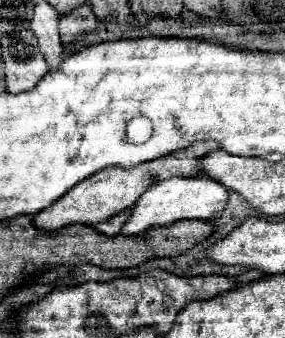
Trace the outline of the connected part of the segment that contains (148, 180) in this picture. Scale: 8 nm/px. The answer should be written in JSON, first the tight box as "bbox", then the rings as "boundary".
{"bbox":[33,142,219,230],"boundary":[[[199,142],[199,144],[191,144],[179,152],[171,152],[171,156],[161,156],[159,160],[149,160],[143,162],[135,168],[103,168],[103,172],[97,172],[95,176],[89,176],[87,180],[79,182],[71,192],[67,192],[67,196],[61,196],[59,200],[55,200],[55,204],[43,212],[37,212],[33,216],[33,224],[41,230],[59,230],[63,226],[69,224],[87,224],[93,226],[97,222],[109,220],[111,216],[123,212],[125,208],[131,208],[139,196],[153,184],[173,178],[173,176],[199,176],[199,168],[195,168],[195,160],[205,156],[207,152],[217,150],[219,144],[215,142]]]}

